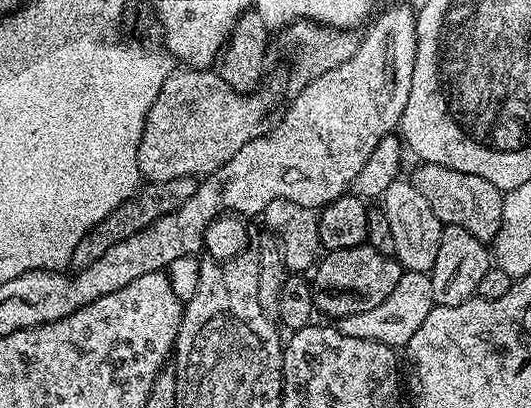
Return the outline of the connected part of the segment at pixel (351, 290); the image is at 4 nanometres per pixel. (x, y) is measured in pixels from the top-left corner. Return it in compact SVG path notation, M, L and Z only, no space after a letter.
M368 245L322 254L311 275L314 308L320 314L322 311L330 315L333 321L346 319L355 313L367 313L367 309L383 305L383 301L395 293L395 285L399 285L402 274L403 268L394 256L381 255Z

